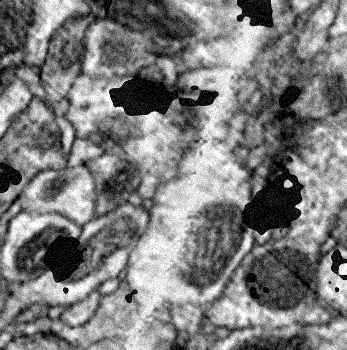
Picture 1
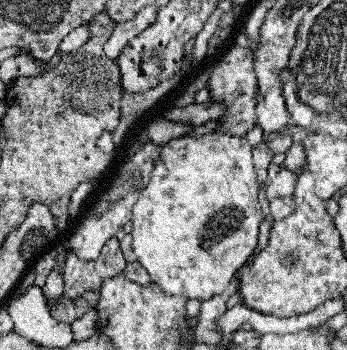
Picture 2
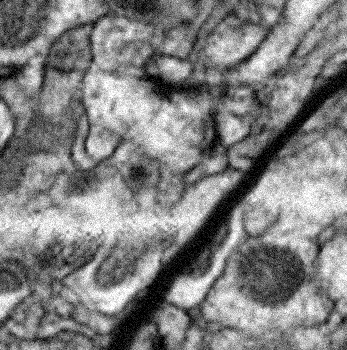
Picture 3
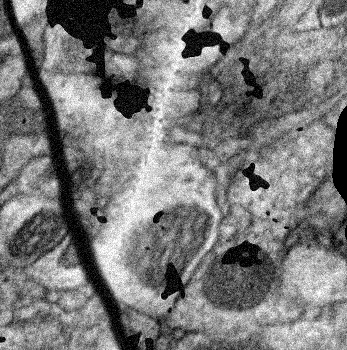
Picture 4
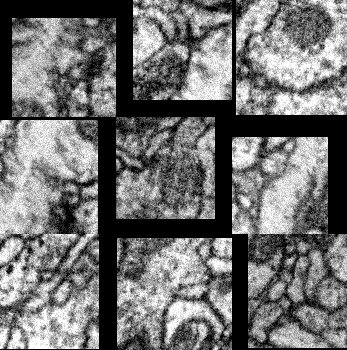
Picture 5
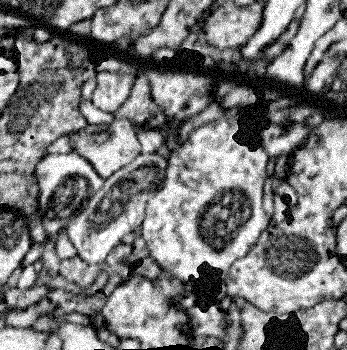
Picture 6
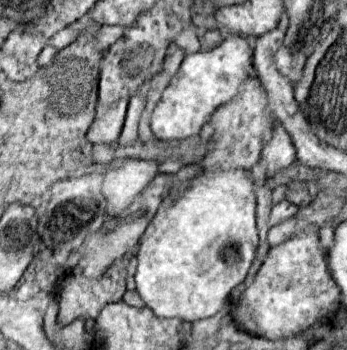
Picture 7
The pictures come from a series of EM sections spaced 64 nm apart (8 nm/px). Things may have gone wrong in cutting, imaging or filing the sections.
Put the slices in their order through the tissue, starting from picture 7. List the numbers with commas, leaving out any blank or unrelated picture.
7, 2, 5, 6, 3, 4, 1

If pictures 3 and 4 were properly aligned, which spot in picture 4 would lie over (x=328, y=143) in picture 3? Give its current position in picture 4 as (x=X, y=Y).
(x=308, y=138)

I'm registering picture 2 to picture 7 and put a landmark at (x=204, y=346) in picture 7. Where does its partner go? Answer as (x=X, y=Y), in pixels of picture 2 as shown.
(x=216, y=325)

